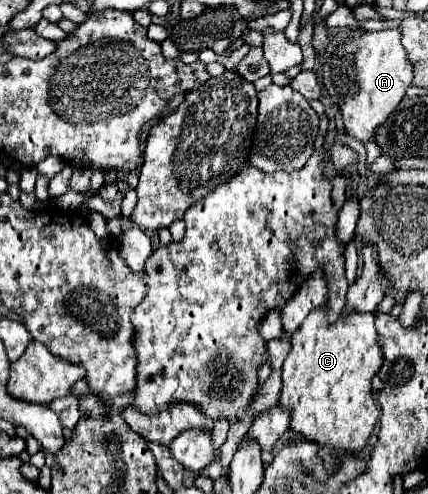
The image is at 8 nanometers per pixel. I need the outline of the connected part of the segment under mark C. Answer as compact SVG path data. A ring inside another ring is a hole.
M327 302L319 308L313 308L305 322L291 334L291 352L283 364L283 384L279 402L293 412L291 428L303 438L315 440L321 446L321 458L325 458L327 470L335 470L335 456L343 452L359 452L375 428L379 410L371 392L371 380L381 368L383 354L377 342L373 312L343 312L337 322L327 322L327 310Z

